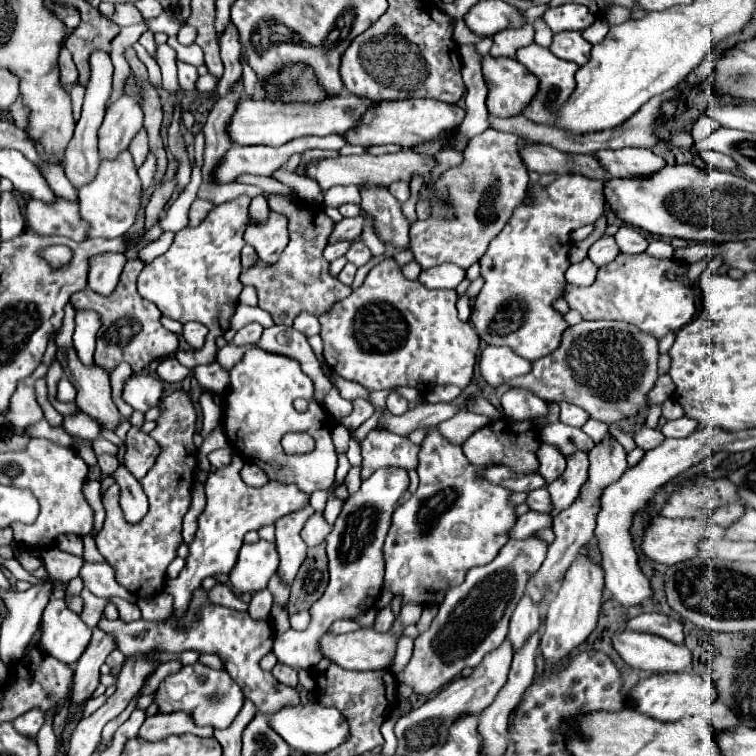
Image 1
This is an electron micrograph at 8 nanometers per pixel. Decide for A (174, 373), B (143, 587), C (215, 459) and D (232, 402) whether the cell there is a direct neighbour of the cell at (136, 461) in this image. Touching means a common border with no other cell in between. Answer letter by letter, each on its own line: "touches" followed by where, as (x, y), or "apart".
A: apart
B: touches (156, 457)
C: apart
D: apart

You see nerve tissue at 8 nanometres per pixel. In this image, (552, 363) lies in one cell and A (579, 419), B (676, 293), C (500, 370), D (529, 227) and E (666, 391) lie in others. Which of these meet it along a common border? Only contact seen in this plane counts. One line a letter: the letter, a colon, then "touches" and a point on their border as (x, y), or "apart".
A: touches (576, 406)
B: touches (625, 322)
C: touches (518, 376)
D: touches (555, 348)
E: touches (650, 390)

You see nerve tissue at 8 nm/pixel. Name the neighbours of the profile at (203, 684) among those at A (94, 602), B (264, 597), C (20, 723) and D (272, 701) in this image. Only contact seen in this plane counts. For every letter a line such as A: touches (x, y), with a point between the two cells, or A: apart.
A: apart
B: apart
C: apart
D: touches (236, 682)

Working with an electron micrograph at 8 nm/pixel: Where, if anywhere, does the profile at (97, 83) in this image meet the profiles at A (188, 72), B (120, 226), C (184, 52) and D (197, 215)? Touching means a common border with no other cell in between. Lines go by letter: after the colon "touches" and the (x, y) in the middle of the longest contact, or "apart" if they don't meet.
A: apart
B: touches (93, 175)
C: apart
D: apart

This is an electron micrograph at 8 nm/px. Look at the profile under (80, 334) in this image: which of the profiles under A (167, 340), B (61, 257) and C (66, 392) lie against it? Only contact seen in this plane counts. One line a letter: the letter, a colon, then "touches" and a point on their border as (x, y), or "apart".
A: touches (97, 330)
B: apart
C: apart

